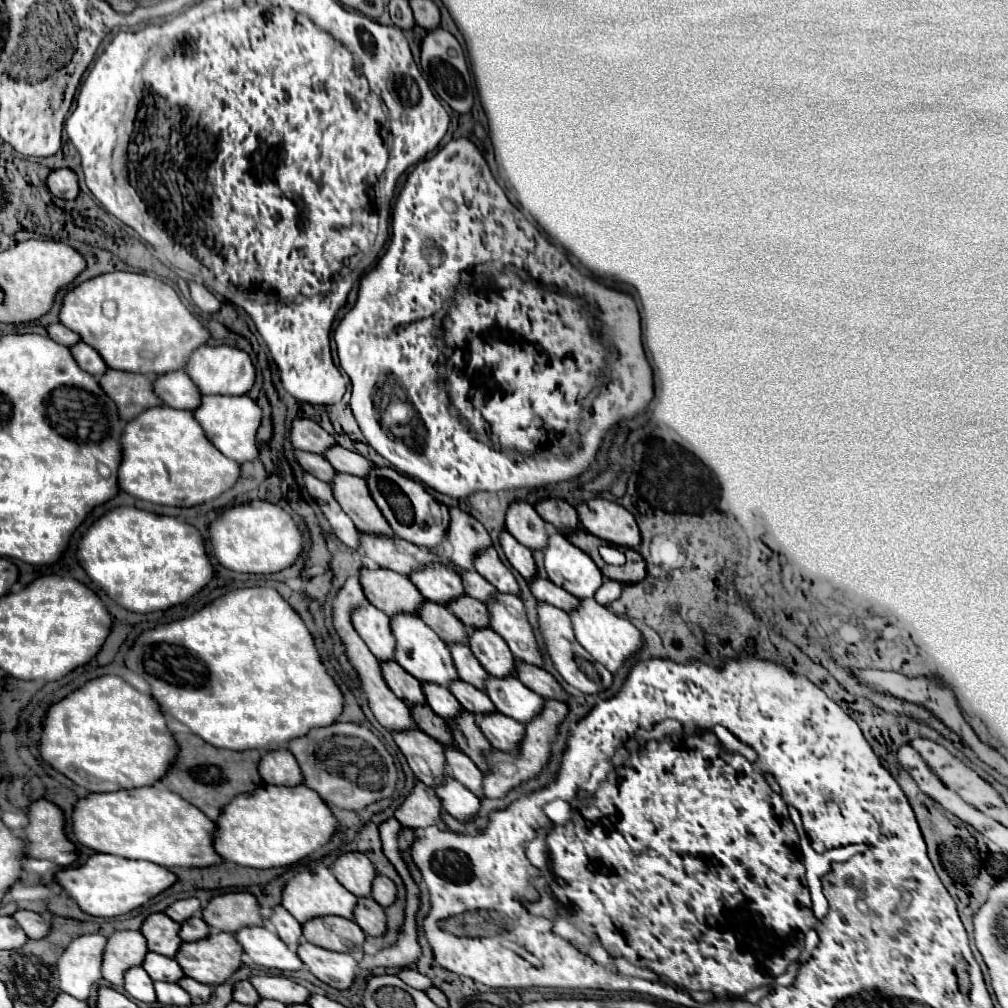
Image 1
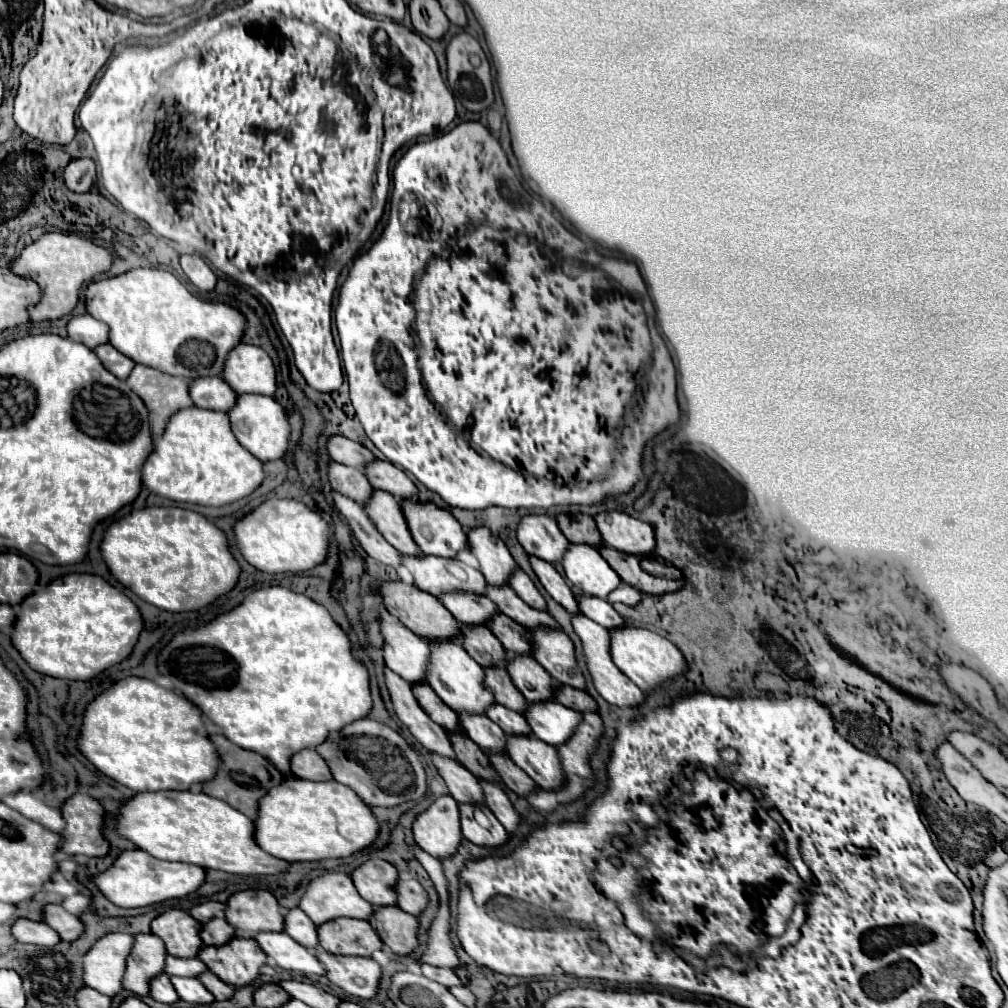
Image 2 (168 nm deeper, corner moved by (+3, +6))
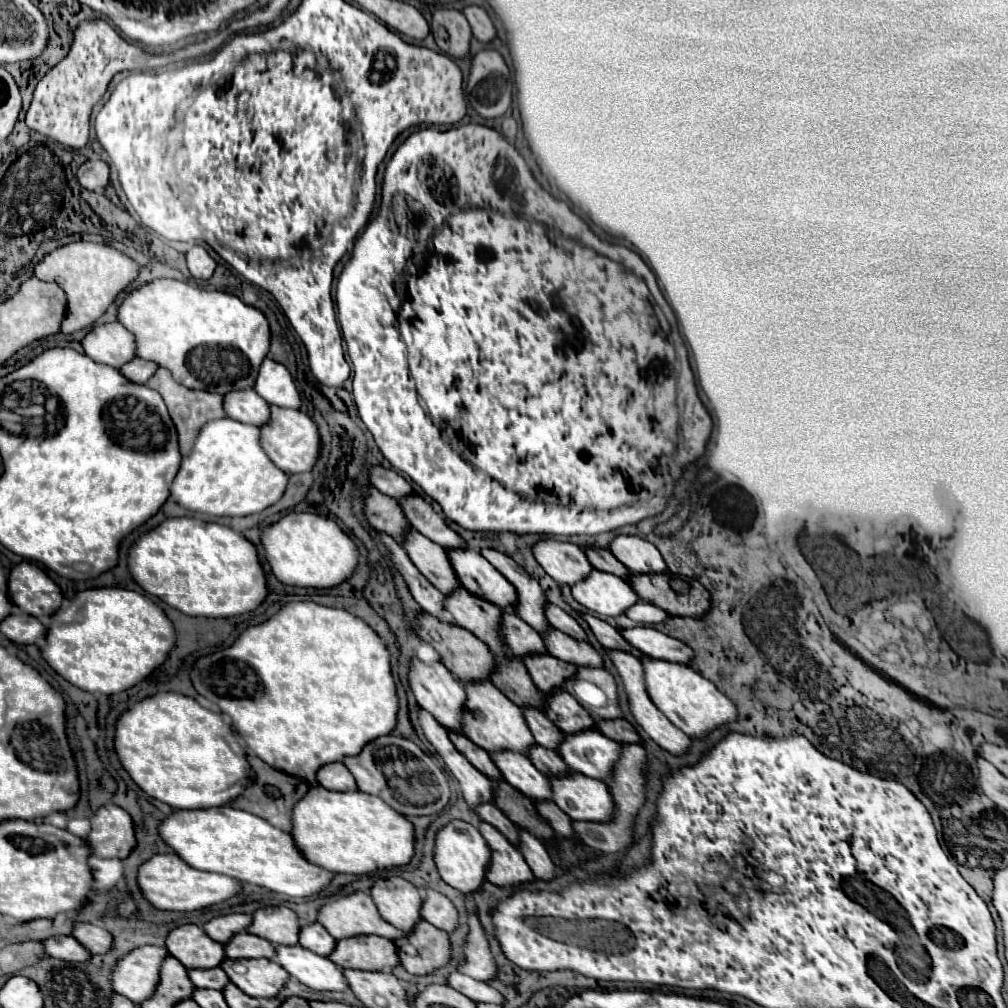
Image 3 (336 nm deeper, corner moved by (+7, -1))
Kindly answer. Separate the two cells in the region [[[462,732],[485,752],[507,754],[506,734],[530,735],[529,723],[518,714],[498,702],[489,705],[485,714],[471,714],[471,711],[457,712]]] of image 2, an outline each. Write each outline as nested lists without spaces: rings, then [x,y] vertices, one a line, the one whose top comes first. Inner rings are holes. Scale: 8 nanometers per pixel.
[[[498,702],[489,705],[489,707],[486,708],[485,715],[488,719],[491,719],[492,722],[498,724],[502,731],[505,731],[505,734],[533,734],[533,731],[530,730],[529,723],[526,723],[526,719],[522,717],[522,714],[512,711],[500,705]]]
[[[471,711],[457,712],[462,732],[485,752],[507,754],[506,734],[498,724],[485,714],[471,714]]]

